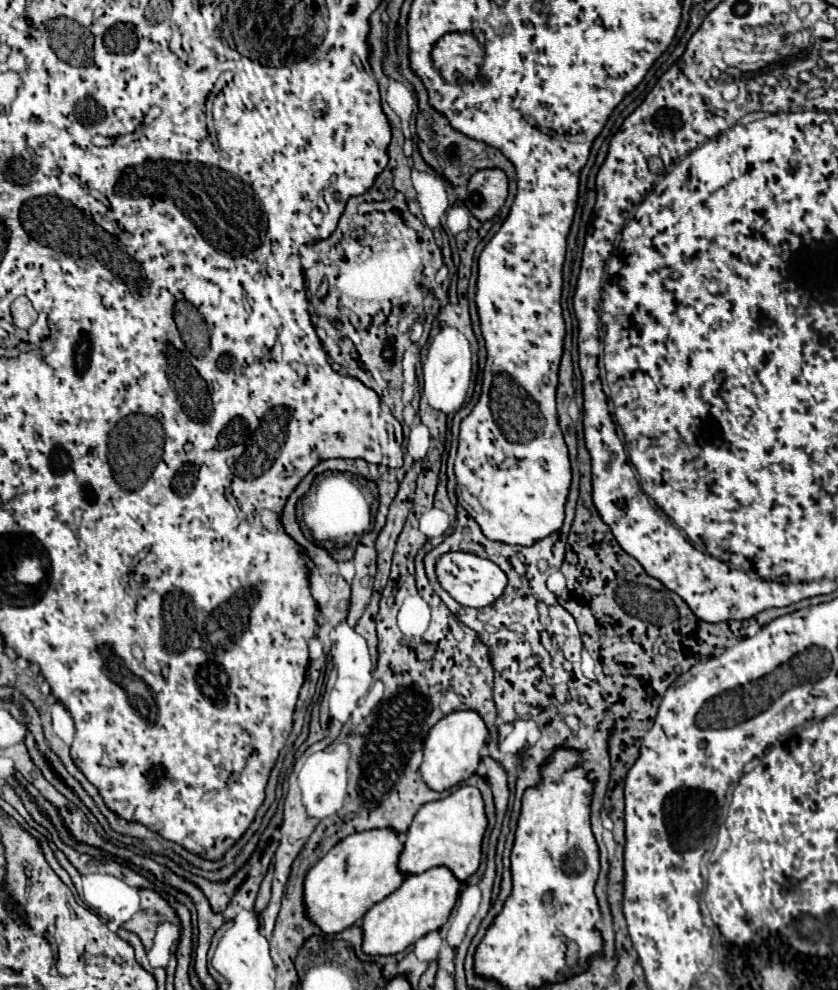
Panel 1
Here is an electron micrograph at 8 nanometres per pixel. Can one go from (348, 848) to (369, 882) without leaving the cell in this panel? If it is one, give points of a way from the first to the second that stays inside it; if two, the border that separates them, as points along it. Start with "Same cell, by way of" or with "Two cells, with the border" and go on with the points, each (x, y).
Same cell, by way of (369, 861)

